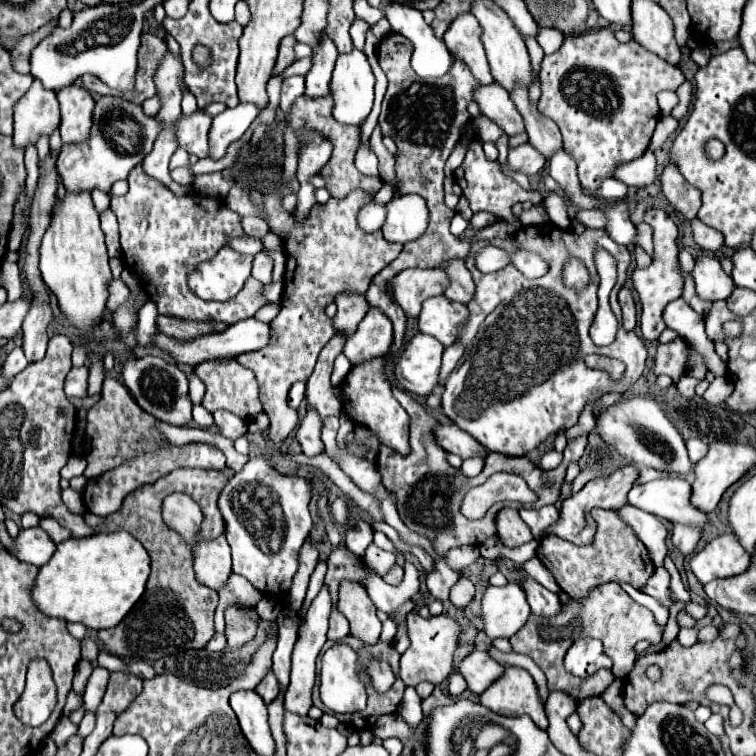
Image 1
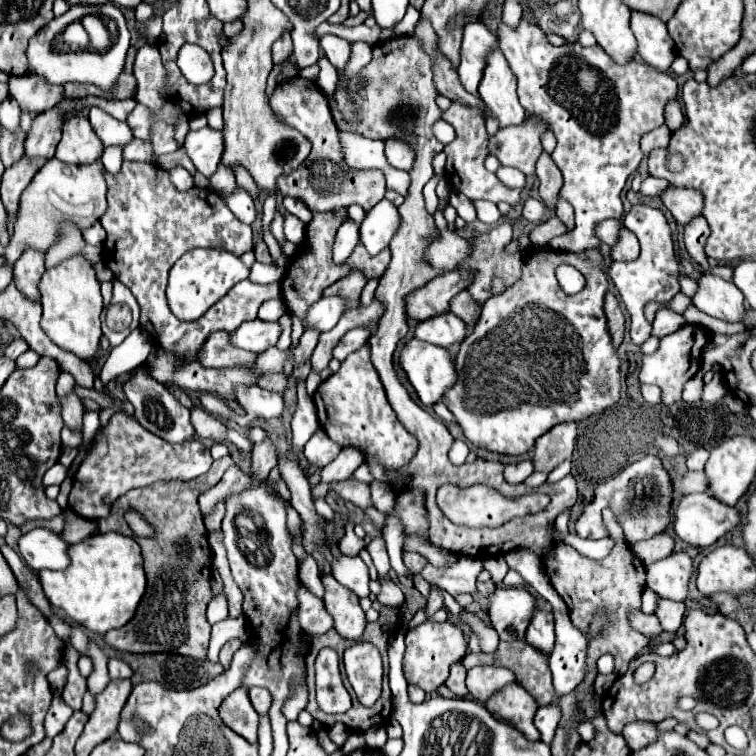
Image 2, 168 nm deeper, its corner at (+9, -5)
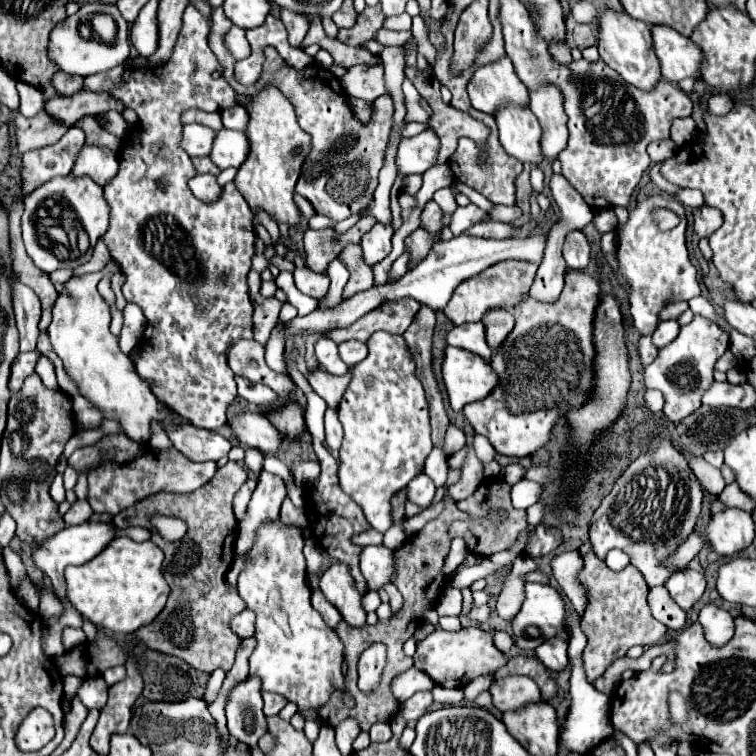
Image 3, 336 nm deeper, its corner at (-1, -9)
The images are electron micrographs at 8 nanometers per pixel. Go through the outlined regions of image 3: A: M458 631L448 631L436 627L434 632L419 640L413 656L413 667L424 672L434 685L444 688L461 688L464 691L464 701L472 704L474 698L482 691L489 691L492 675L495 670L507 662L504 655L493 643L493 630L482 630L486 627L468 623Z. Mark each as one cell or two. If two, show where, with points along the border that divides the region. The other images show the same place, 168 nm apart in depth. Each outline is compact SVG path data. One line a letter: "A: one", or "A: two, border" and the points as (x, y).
A: two, border (491, 676), (488, 673), (477, 675), (462, 688)

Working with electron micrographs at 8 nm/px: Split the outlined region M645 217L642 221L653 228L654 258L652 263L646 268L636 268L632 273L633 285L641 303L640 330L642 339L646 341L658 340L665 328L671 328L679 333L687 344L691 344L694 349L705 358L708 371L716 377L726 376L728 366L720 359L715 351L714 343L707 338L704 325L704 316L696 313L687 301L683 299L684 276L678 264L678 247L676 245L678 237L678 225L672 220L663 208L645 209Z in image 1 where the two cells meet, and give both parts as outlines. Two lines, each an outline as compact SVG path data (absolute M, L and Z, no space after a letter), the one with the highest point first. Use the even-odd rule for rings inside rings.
M653 208L651 210L645 209L645 217L642 217L642 221L651 225L653 228L653 243L654 243L654 258L652 258L652 263L646 268L636 268L632 273L633 285L635 287L636 294L641 303L641 319L640 319L640 330L642 334L642 339L646 341L658 340L661 336L663 330L667 328L664 320L664 309L667 307L668 303L678 299L683 293L684 276L682 276L681 268L678 264L678 247L676 245L678 237L678 225L672 220L672 217L667 214L666 210L663 208Z
M683 296L668 303L664 309L664 320L667 328L677 331L680 338L691 344L705 358L708 371L716 377L728 374L727 364L720 359L714 343L707 338L704 316L696 313Z

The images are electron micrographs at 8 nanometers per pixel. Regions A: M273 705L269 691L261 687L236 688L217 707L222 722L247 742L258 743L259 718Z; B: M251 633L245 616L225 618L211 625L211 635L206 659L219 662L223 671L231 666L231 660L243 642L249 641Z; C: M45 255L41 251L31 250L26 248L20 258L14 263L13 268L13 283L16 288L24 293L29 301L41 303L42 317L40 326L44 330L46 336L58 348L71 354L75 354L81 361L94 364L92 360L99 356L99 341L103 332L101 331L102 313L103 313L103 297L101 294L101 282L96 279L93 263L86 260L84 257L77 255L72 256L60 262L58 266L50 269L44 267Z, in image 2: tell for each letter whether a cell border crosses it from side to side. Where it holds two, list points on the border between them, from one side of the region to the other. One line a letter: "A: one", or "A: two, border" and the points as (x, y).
A: two, border (248, 689), (247, 693), (251, 705), (261, 715)
B: two, border (242, 642), (236, 638), (230, 639), (219, 650), (219, 661)
C: two, border (45, 269), (37, 285), (40, 302)

